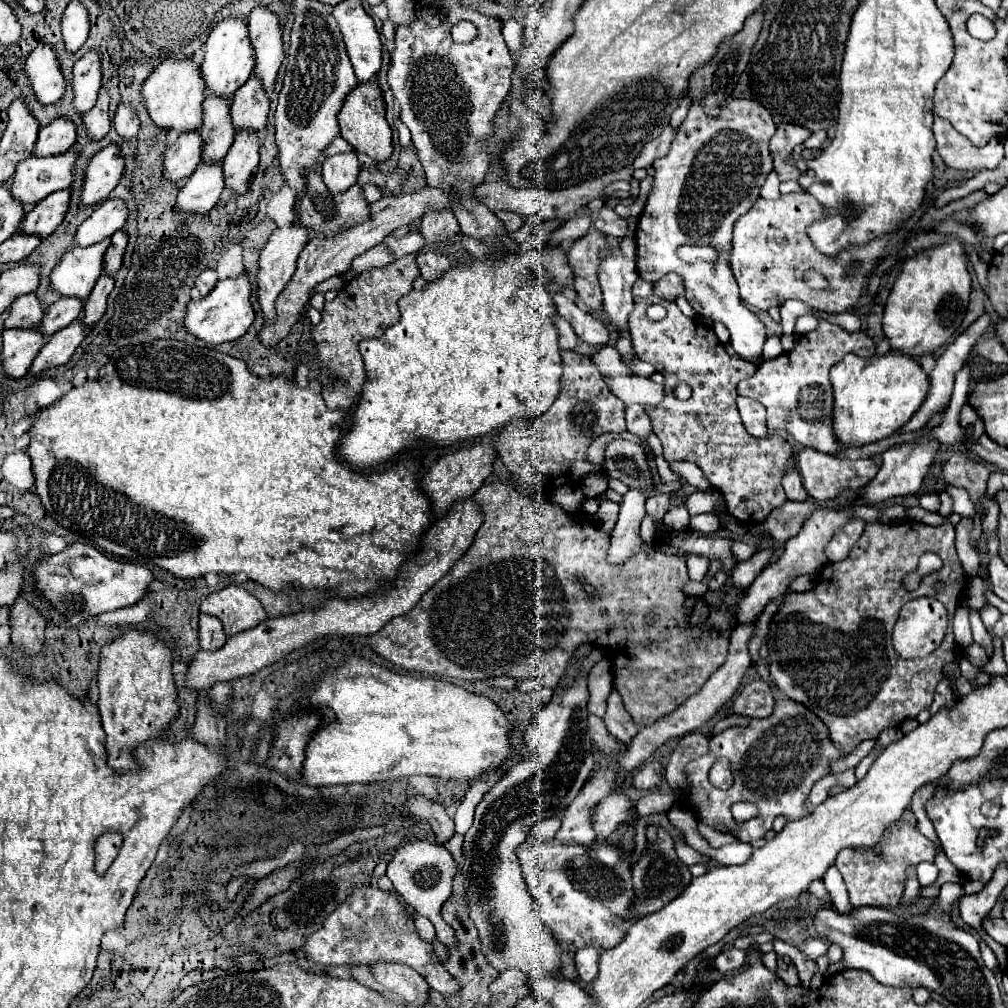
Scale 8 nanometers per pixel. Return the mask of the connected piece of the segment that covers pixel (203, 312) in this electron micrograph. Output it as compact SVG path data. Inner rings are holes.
M240 274L238 278L230 280L220 280L216 288L200 300L190 300L186 306L186 316L184 316L184 330L212 346L222 344L222 342L232 342L238 340L254 322L254 310L250 304L250 282L248 274Z

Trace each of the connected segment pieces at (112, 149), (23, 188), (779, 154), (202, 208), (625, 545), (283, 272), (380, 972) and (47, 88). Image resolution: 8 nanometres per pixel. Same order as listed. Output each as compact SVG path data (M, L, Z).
M110 144L100 150L86 168L86 180L82 186L82 202L98 204L118 186L124 172L124 158L120 146Z
M74 144L68 152L50 158L26 158L18 164L10 190L24 206L32 206L56 190L64 190L74 182L74 166L80 148Z
M778 124L776 134L770 140L770 152L774 158L774 172L778 178L784 180L796 180L796 166L788 162L794 148L800 146L810 136L810 130L794 124Z
M202 162L182 186L176 206L186 212L208 214L220 200L224 188L222 166L218 162Z
M630 490L628 494L624 494L620 516L610 536L608 562L612 566L622 566L622 562L628 562L638 552L638 546L642 546L640 522L646 516L644 502L646 496L642 490Z
M286 226L286 228L278 228L274 230L274 234L270 236L268 244L264 246L264 250L260 252L260 270L258 270L258 304L262 308L262 316L264 316L264 324L272 324L276 322L276 310L274 310L274 302L278 298L278 294L282 292L282 288L288 284L288 280L292 278L294 270L296 270L296 258L300 254L300 250L306 246L308 242L308 230L304 226Z
M378 962L376 966L370 966L370 970L380 984L398 992L408 1004L414 1004L414 1006L428 1004L430 986L410 966L394 964L394 962Z
M40 44L28 56L26 72L30 76L36 98L42 104L54 104L64 96L66 80L58 62L58 54L52 44Z

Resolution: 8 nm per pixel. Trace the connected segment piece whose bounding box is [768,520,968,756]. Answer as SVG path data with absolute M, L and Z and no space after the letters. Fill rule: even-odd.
M914 520L866 524L852 554L842 562L826 564L816 588L784 596L784 604L770 622L770 676L786 698L814 710L828 726L830 740L842 746L848 756L860 742L874 740L882 730L898 728L904 720L930 708L934 690L944 678L944 666L960 662L952 630L934 654L914 660L898 658L892 646L892 630L900 608L916 596L934 596L946 606L952 620L966 596L966 584L968 576L958 560L950 522L942 526L926 526ZM924 552L936 552L944 560L944 568L934 576L924 576L918 594L908 592L902 580L918 568L918 558ZM936 582L944 582L942 592L934 590Z

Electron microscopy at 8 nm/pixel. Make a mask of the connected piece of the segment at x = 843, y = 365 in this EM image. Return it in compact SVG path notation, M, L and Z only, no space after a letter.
M888 352L878 358L848 354L830 370L834 390L834 436L842 446L866 446L900 430L918 410L928 392L928 376L912 358Z

